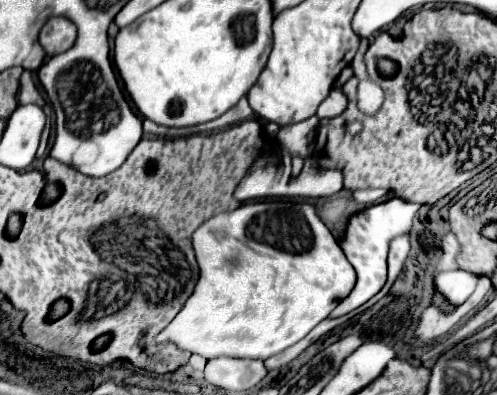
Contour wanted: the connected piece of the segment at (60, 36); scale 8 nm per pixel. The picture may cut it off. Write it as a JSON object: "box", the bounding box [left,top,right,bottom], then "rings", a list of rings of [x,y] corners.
{"box":[38,18,76,56],"rings":[[[50,18],[38,34],[38,42],[48,56],[64,52],[74,44],[74,40],[76,40],[76,26],[66,18]]]}

